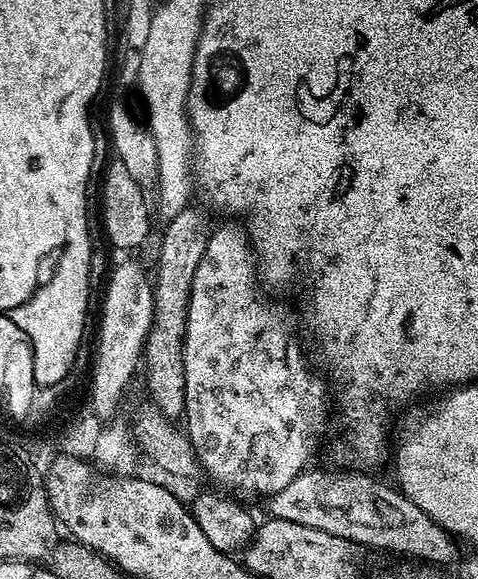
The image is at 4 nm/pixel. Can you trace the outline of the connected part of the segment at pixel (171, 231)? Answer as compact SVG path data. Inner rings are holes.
M189 205L174 221L163 224L164 236L160 239L160 256L156 259L152 327L143 345L142 371L148 374L146 388L152 403L170 417L184 414L184 330L188 320L188 294L192 291L194 273L204 260L210 234L209 212L205 211Z

